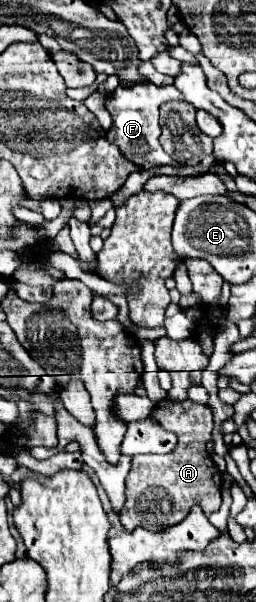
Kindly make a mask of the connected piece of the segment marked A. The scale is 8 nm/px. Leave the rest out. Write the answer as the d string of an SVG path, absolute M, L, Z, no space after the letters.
M166 399L152 409L150 419L176 433L178 449L168 455L132 459L132 469L126 477L126 505L120 511L120 523L128 531L132 531L134 527L158 529L162 525L174 525L190 513L190 507L194 503L198 503L206 511L206 515L218 511L222 503L222 473L206 451L206 443L214 427L212 409L208 405L198 405L190 399Z

